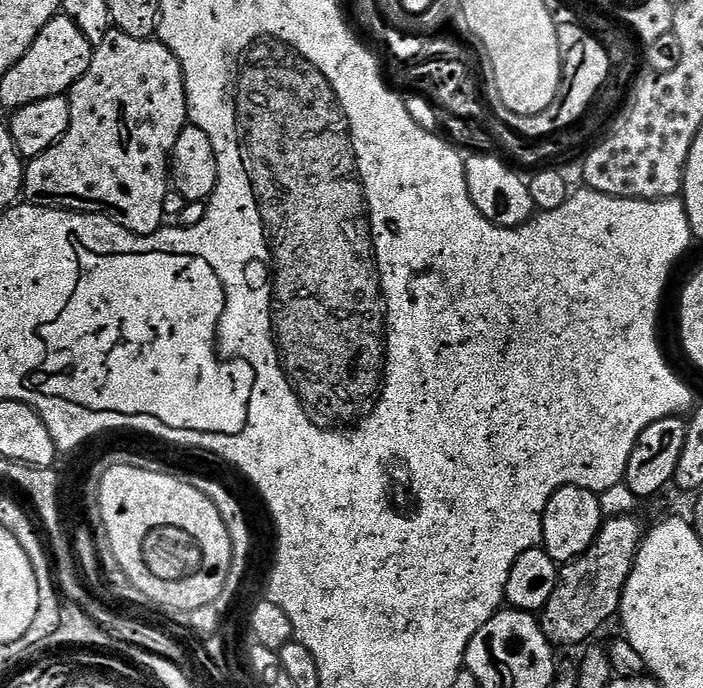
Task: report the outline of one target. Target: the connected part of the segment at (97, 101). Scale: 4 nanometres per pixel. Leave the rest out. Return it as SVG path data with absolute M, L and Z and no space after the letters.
M115 30L108 32L106 38L102 38L102 42L93 47L90 66L86 70L86 74L82 74L82 78L78 78L78 82L73 86L68 96L68 105L70 106L70 126L66 130L66 134L62 134L59 142L47 148L40 156L31 157L27 161L24 170L23 195L29 201L39 202L50 208L67 208L73 212L103 214L110 217L114 222L118 222L118 226L122 226L139 236L149 236L159 232L166 220L164 203L166 202L166 194L170 190L172 151L178 142L178 136L190 124L186 90L184 89L184 71L176 55L158 38L143 40L142 38L130 38L130 34L122 34Z

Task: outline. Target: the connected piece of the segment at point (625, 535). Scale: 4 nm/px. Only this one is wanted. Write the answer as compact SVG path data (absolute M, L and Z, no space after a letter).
M635 515L614 516L605 519L604 523L600 525L600 532L596 535L596 541L588 547L583 556L578 557L577 560L569 560L560 568L560 581L556 584L554 594L550 594L550 602L546 602L546 606L538 616L540 629L544 631L546 638L553 646L584 643L587 645L589 643L587 640L611 616L613 618L619 613L623 588L626 586L627 579L630 578L636 555L639 552L640 542L646 533L645 525L640 525L636 519Z

